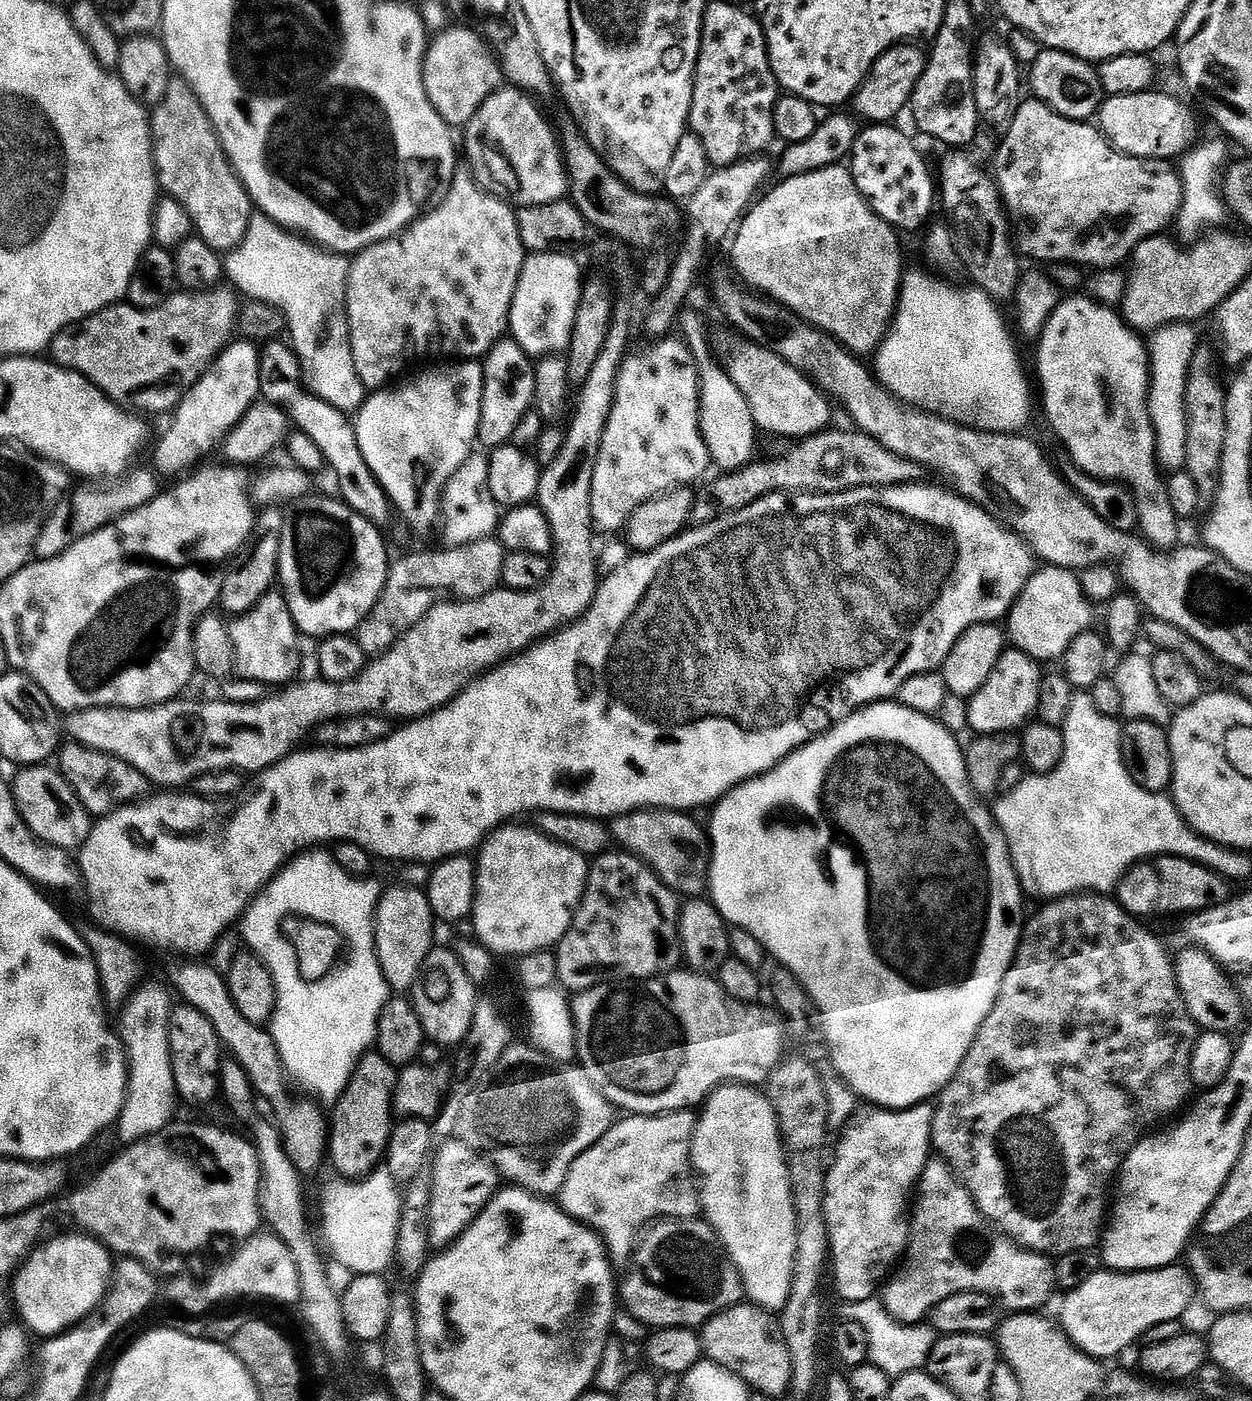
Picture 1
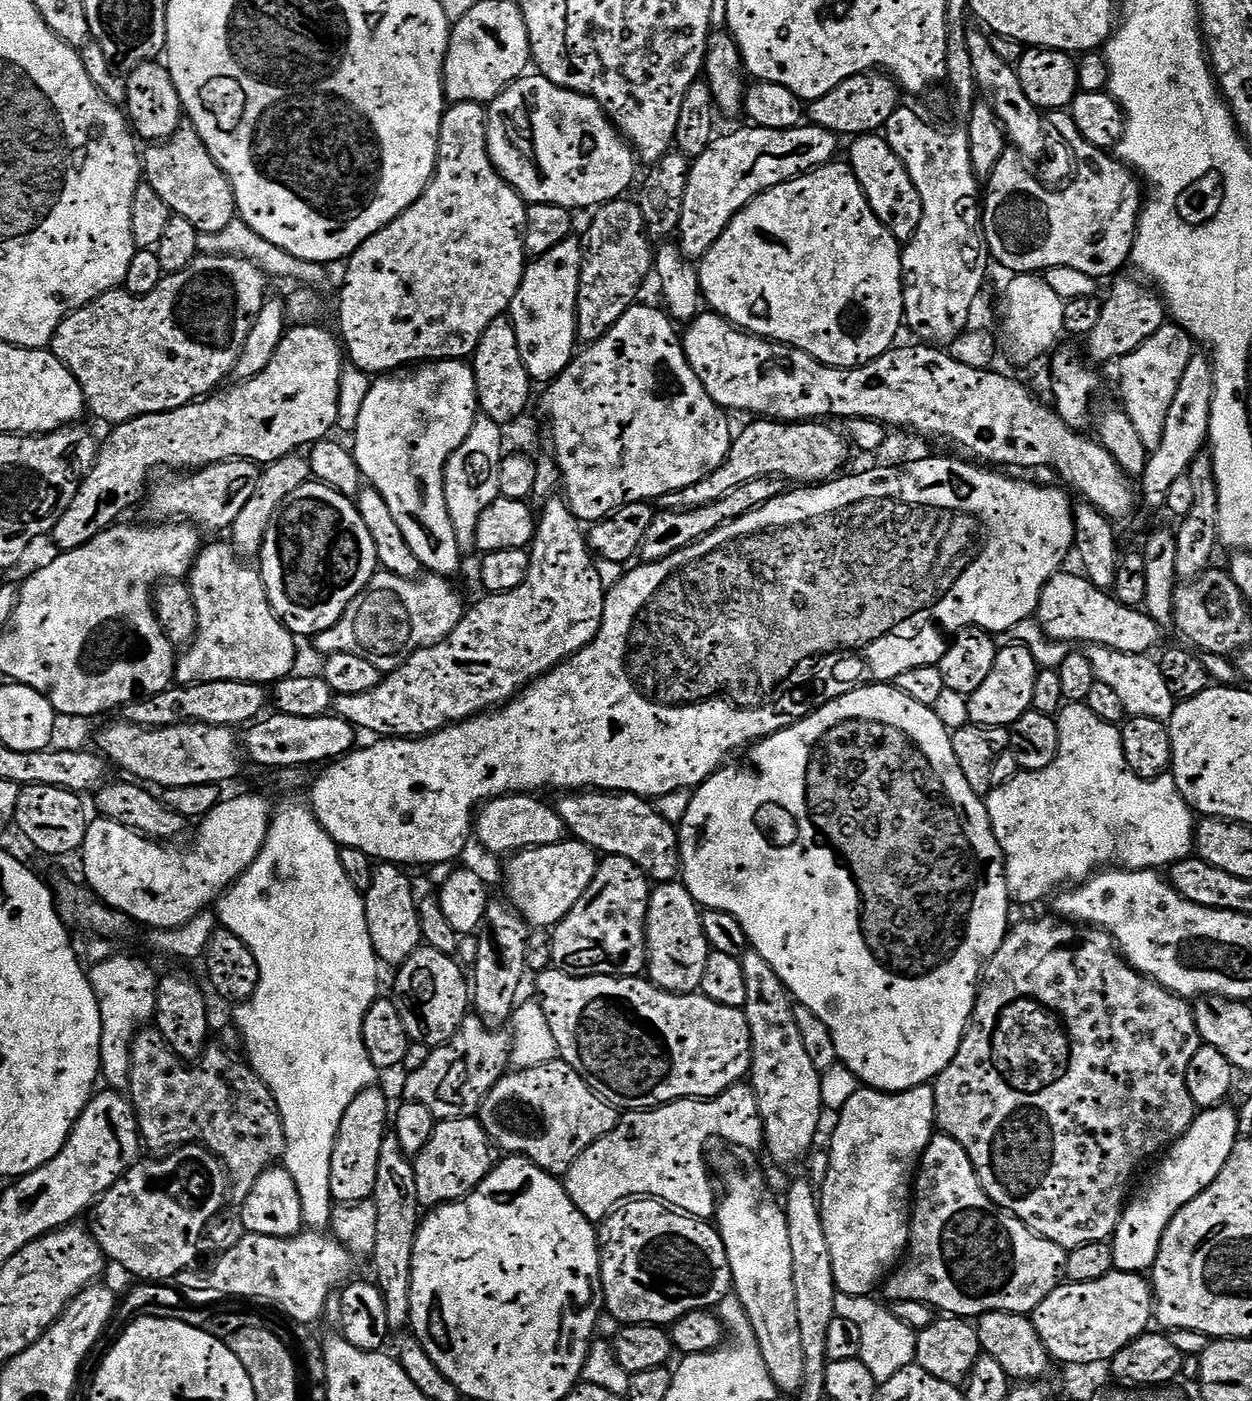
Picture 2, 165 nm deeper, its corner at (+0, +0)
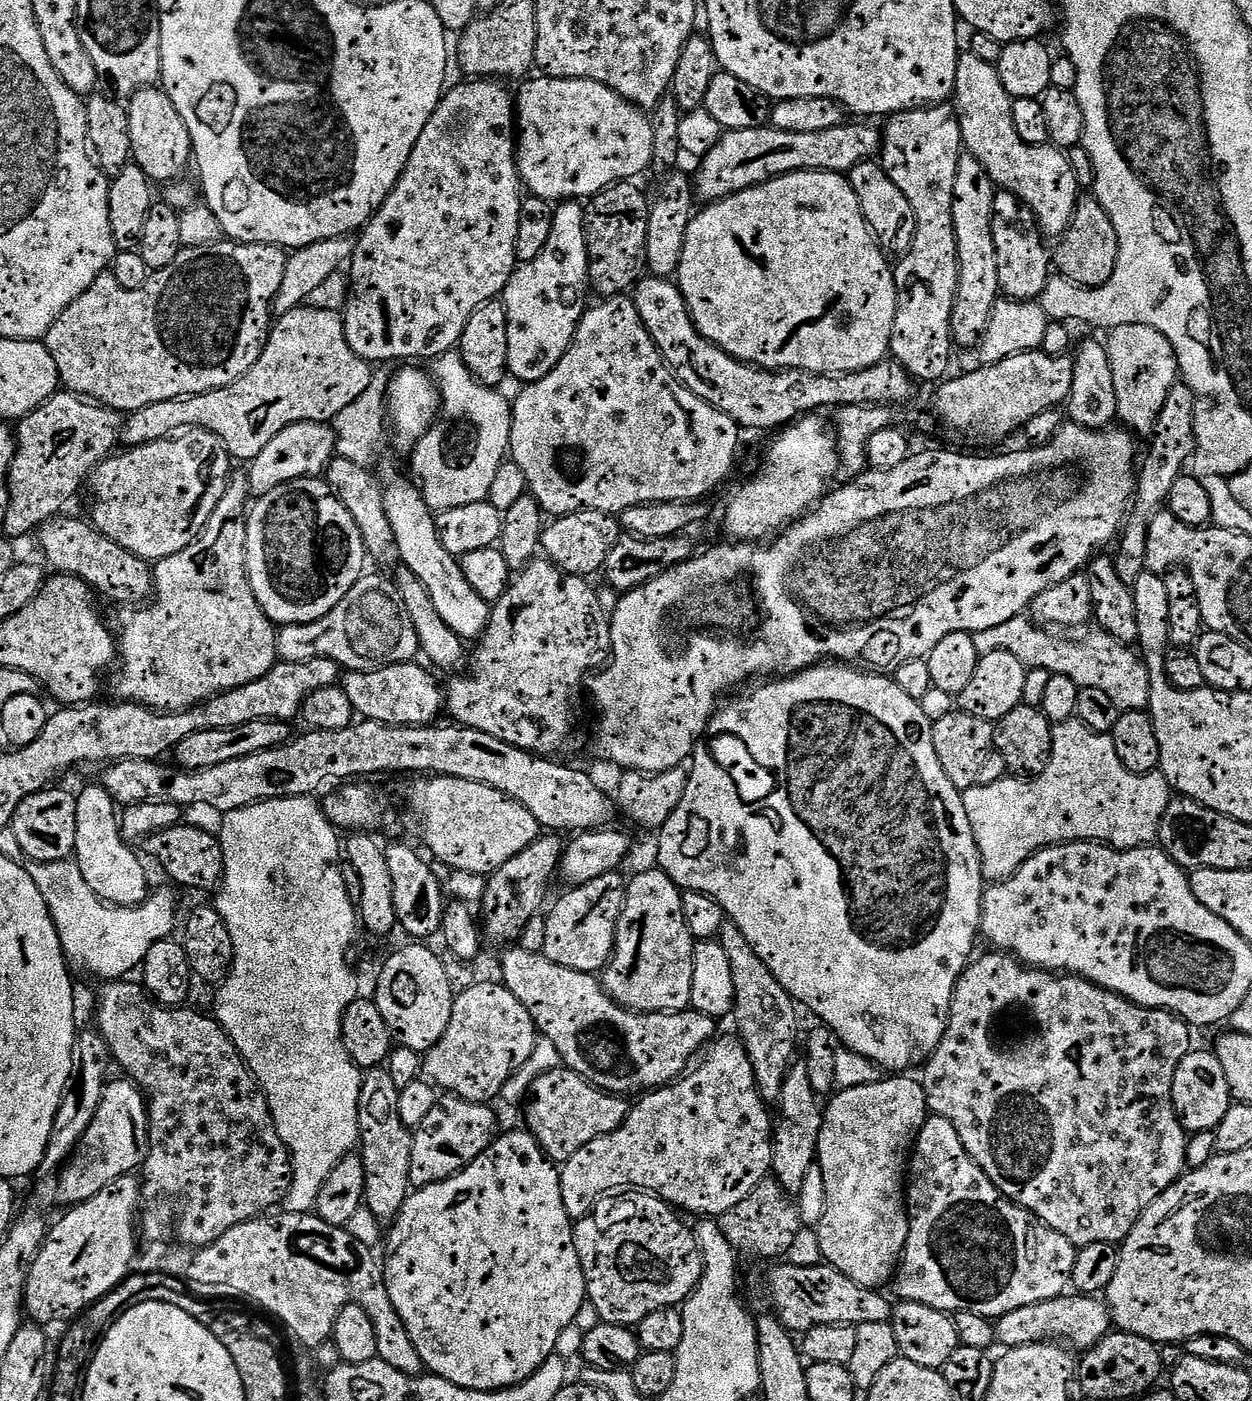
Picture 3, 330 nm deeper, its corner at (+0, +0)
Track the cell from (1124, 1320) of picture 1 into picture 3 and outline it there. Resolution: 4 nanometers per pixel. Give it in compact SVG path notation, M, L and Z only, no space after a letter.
M1072 1294L1006 1314L995 1321L994 1327L997 1341L1004 1343L1007 1349L1023 1344L1067 1342L1073 1349L1091 1350L1109 1334L1113 1324L1112 1314L1103 1299L1092 1294Z

